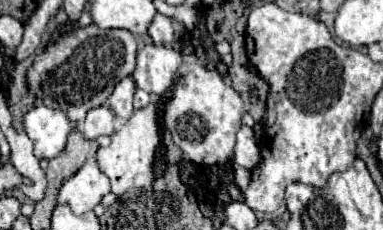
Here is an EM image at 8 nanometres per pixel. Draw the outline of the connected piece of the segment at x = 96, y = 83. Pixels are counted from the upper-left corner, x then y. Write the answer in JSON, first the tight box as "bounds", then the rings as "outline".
{"bounds":[28,23,136,121],"outline":[[[94,23],[84,29],[72,29],[58,37],[46,51],[42,51],[30,73],[28,83],[44,105],[64,109],[72,121],[84,121],[86,113],[110,97],[116,83],[130,75],[136,67],[136,39],[130,31],[110,29],[102,31]]]}

